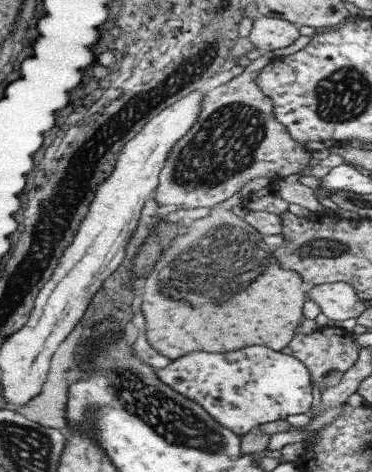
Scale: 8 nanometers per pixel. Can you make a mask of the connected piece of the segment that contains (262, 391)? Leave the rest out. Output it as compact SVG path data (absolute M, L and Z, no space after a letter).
M243 347L229 353L205 353L191 351L173 359L165 367L157 369L159 381L163 381L176 393L200 405L221 427L242 436L262 423L284 419L286 415L306 413L311 409L311 383L307 368L292 355L271 351L269 347Z

